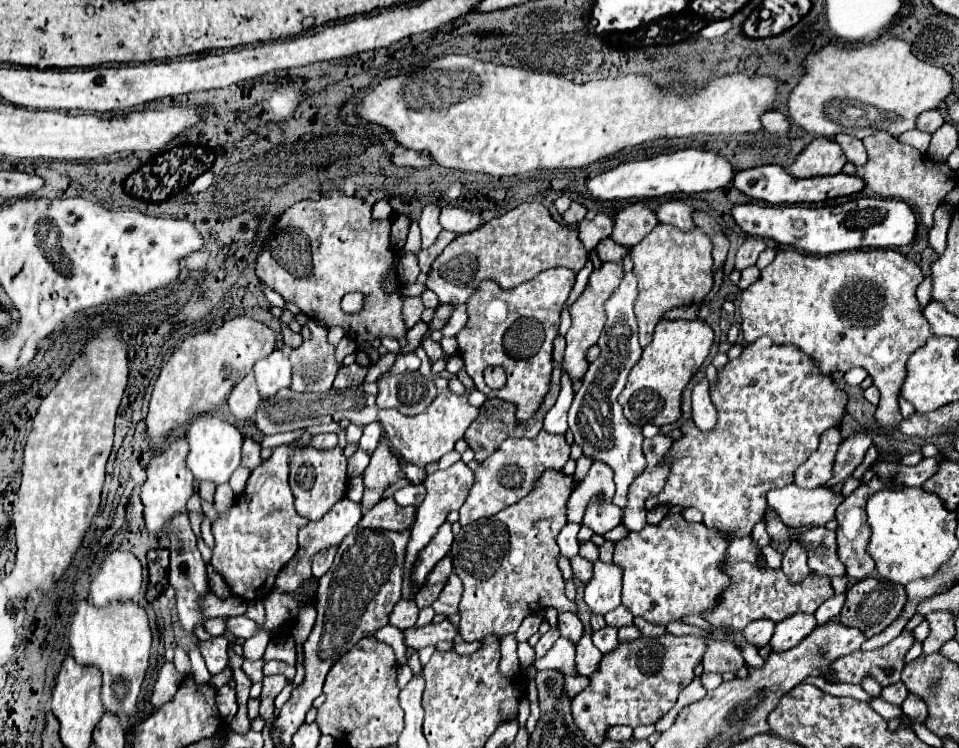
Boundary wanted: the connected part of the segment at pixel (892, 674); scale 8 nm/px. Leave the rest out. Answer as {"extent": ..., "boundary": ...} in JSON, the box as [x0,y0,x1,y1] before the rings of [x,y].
{"extent":[831,631,915,687],"boundary":[[[903,631],[897,639],[875,651],[855,651],[837,659],[831,665],[831,673],[839,683],[861,683],[865,675],[873,675],[879,685],[887,687],[901,679],[905,655],[913,647],[915,639],[911,631]]]}

